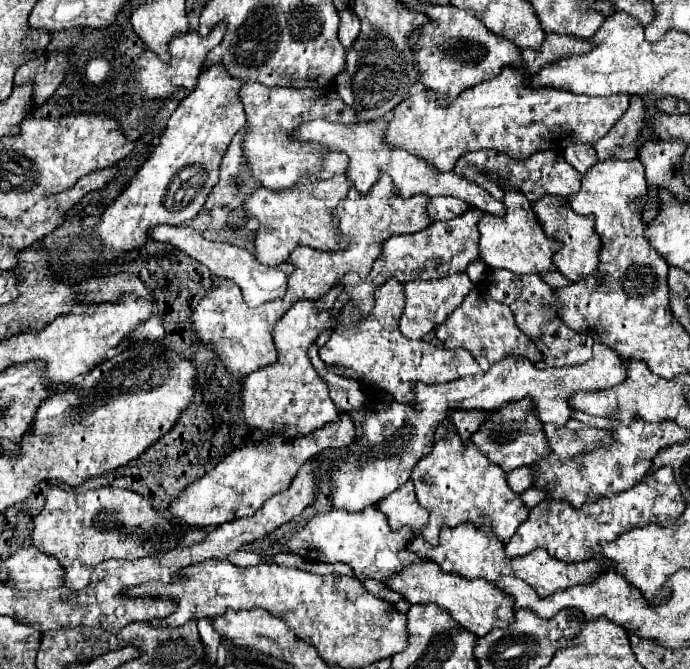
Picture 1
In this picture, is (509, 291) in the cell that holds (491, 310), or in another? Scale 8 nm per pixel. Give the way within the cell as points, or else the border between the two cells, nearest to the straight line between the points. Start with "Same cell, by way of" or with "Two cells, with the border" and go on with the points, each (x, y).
Two cells, with the border (484, 283), (486, 290), (489, 292), (489, 297), (510, 307), (518, 328), (534, 342), (542, 353), (543, 360), (535, 363)

